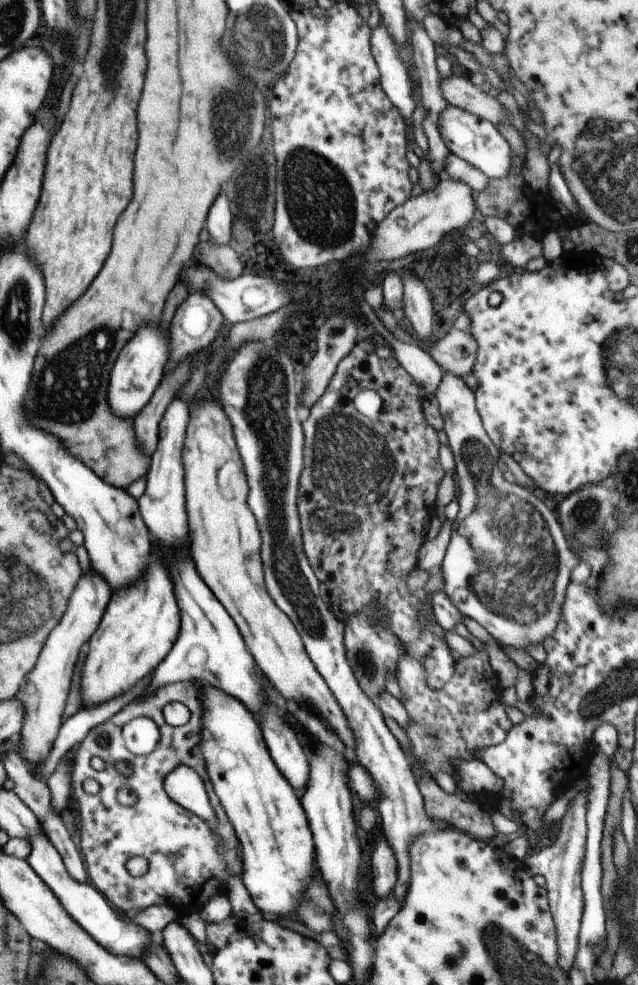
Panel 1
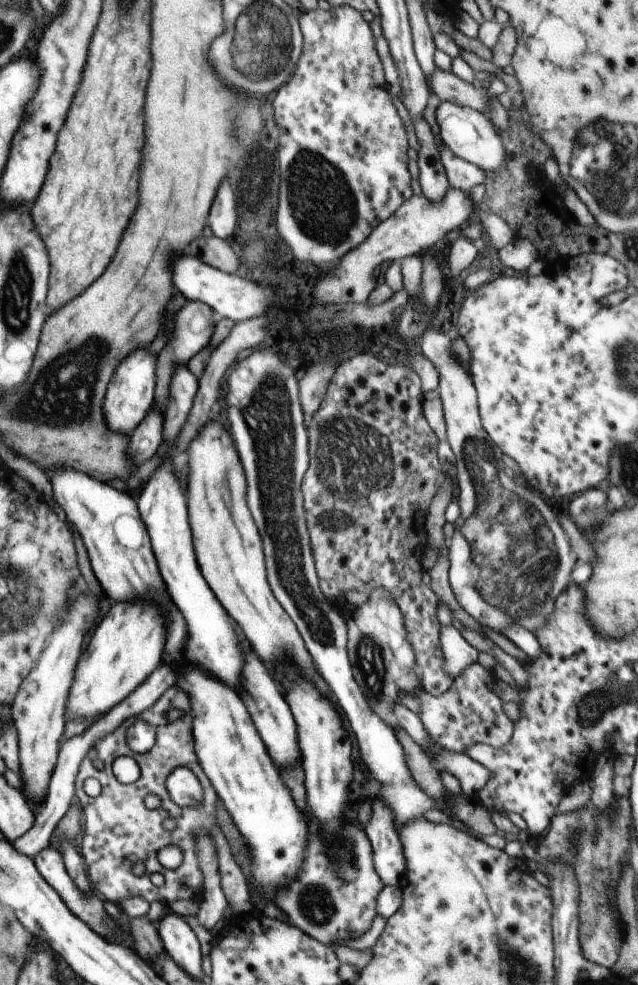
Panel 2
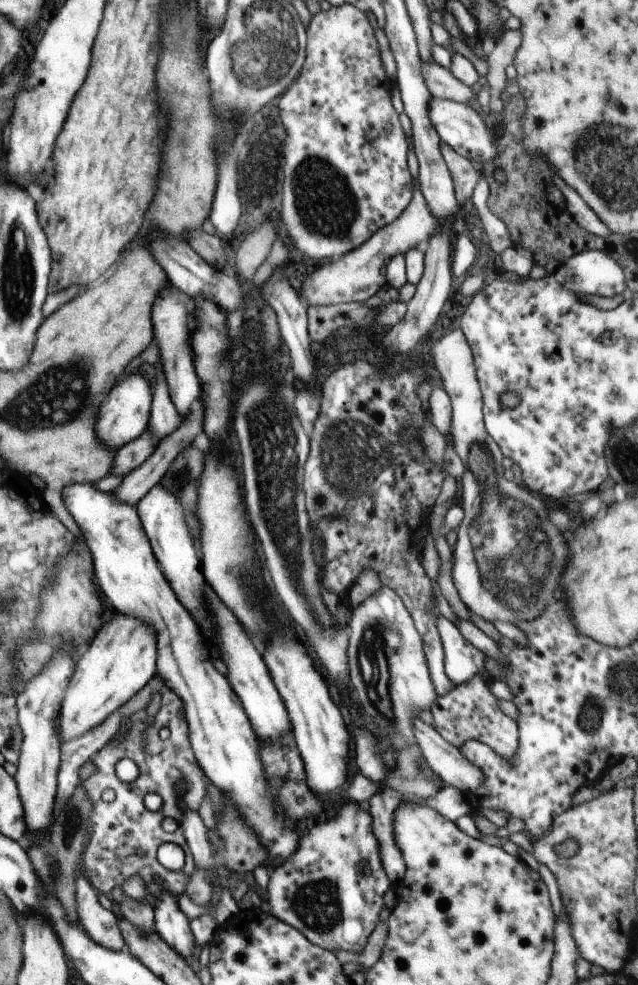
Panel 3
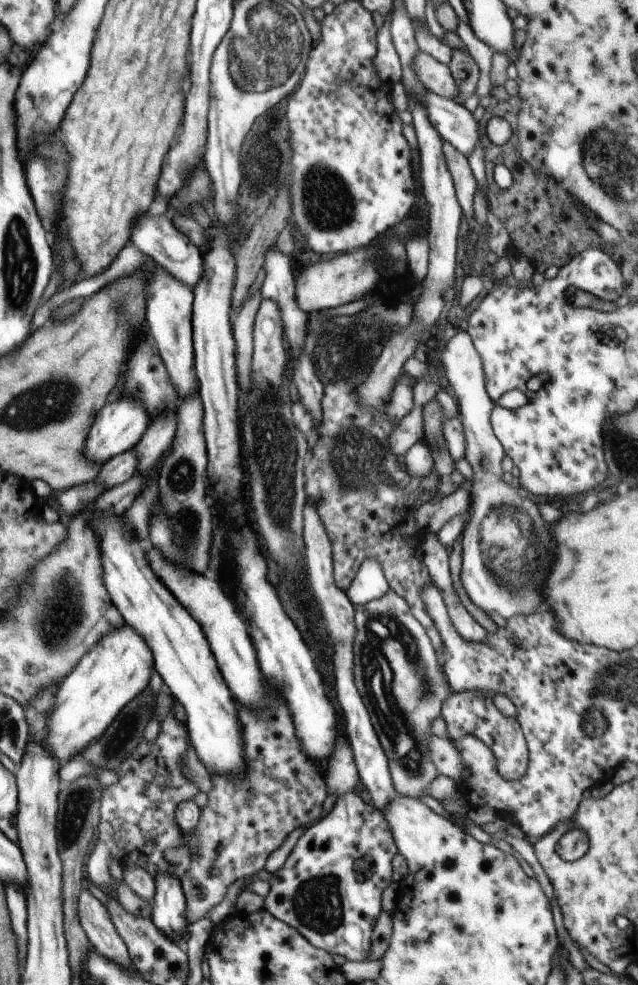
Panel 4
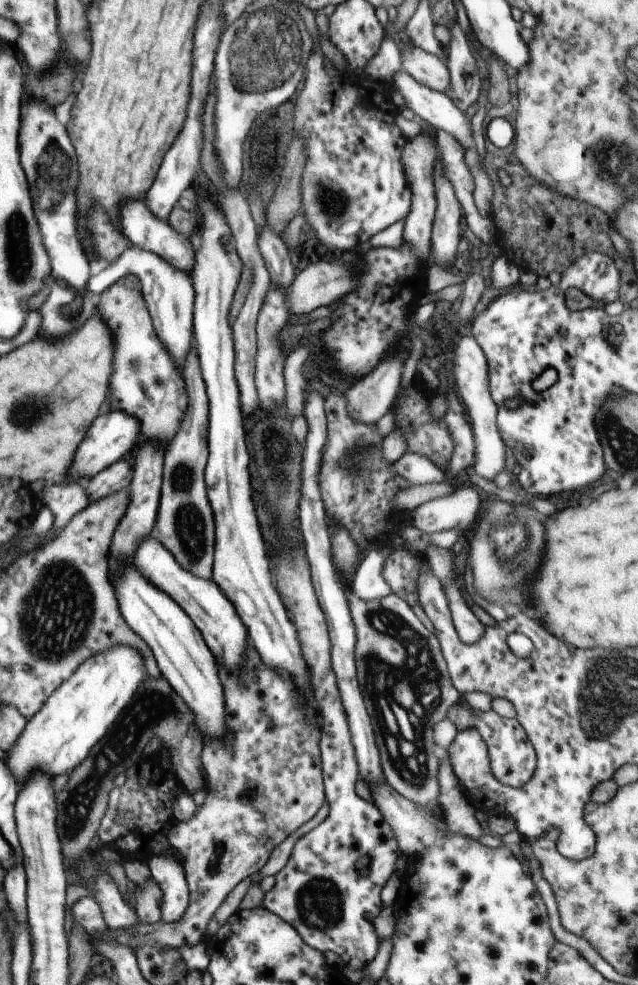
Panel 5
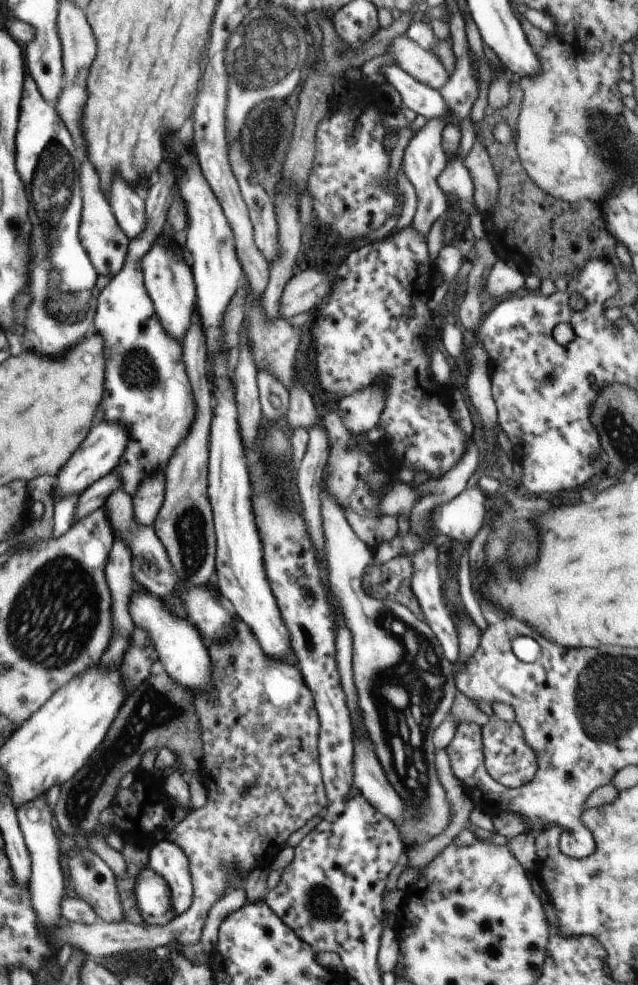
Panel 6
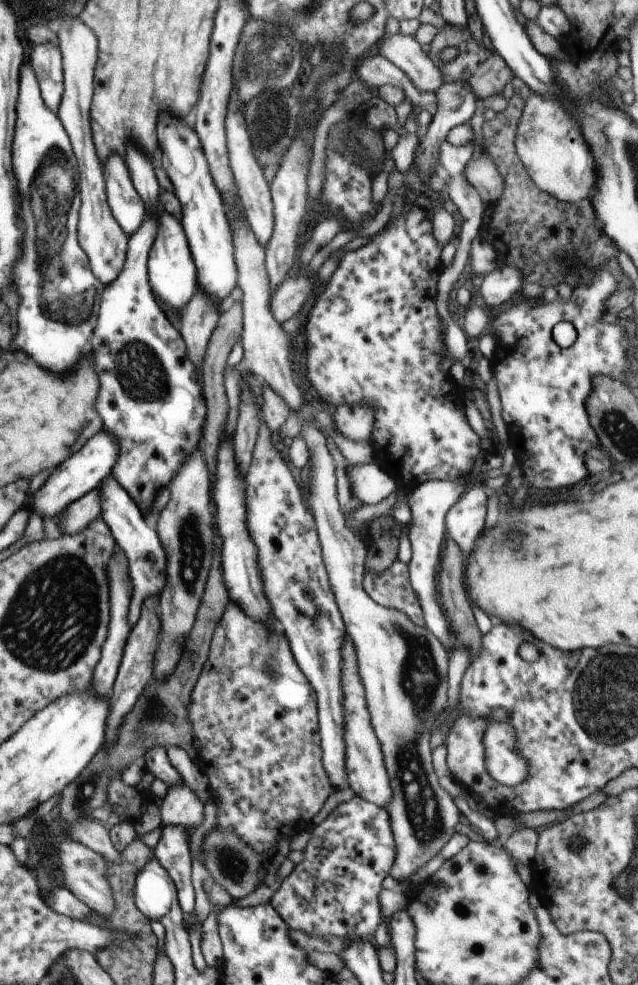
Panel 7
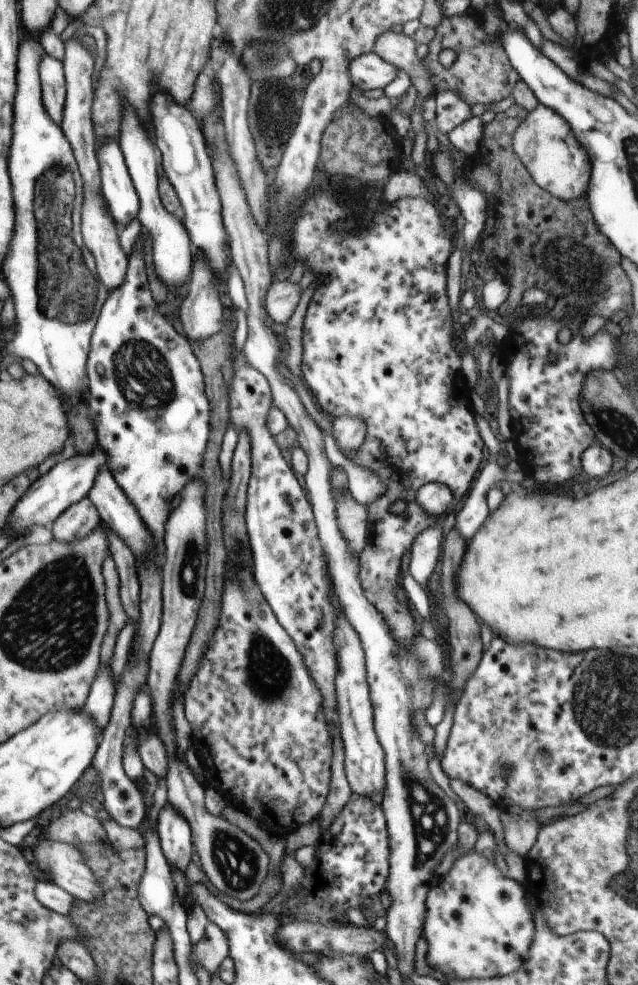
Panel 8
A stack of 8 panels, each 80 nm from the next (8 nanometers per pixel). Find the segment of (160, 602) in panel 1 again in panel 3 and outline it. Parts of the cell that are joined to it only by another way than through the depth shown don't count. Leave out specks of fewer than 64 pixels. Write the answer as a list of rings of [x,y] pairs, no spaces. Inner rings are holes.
[[[116,614],[106,623],[88,649],[79,653],[65,688],[58,715],[61,744],[86,735],[135,697],[156,674],[156,656],[154,634],[140,620]]]

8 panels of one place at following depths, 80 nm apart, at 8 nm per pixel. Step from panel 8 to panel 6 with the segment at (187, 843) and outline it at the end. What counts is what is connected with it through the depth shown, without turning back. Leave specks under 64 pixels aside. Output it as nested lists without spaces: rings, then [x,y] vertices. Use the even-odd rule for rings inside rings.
[[[166,838],[150,846],[150,849],[148,866],[167,880],[175,913],[186,912],[193,901],[188,857],[178,844]]]

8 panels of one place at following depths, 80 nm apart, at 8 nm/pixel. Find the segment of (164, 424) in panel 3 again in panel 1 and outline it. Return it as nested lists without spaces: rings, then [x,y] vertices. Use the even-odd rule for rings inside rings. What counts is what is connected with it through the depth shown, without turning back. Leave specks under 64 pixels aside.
[[[190,293],[176,310],[172,326],[170,326],[166,375],[180,365],[180,362],[186,361],[193,353],[198,353],[209,345],[213,345],[216,334],[225,321],[220,310],[204,293]]]

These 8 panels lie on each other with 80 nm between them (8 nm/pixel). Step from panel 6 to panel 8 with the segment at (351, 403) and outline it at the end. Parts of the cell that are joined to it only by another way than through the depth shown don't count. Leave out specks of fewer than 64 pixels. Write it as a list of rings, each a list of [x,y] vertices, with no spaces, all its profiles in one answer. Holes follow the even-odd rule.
[[[338,416],[333,421],[333,436],[340,453],[359,450],[366,440],[367,425],[360,416]]]

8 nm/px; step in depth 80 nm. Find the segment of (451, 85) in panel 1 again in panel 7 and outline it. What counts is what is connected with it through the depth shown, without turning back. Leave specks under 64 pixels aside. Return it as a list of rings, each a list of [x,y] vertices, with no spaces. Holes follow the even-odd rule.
[[[400,32],[386,35],[378,50],[382,57],[398,66],[418,90],[436,93],[443,86],[442,72],[422,50],[416,38]]]

